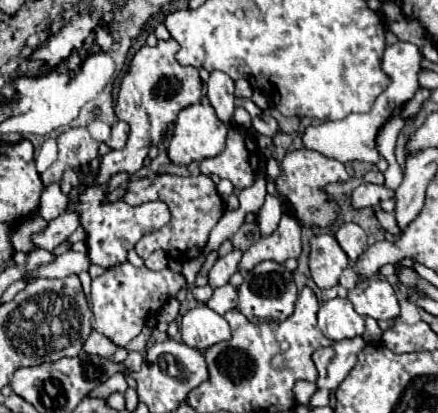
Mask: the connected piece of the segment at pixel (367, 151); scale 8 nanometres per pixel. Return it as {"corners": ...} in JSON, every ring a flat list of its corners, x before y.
{"corners":[[397,42,389,48,385,48,383,52,383,60,381,60,381,70,387,74,389,78,389,86,385,88,385,92,375,100,373,108,367,114,349,114,343,120,329,120,329,122,321,122,317,126,307,126,303,132,303,146,307,150,315,150,327,158,339,160,339,162,365,162,375,166,379,162,379,152,377,152,377,134,379,130,399,112,399,108,411,100,419,88,417,82,417,72,421,68,421,54,419,48,415,44,409,42]]}

